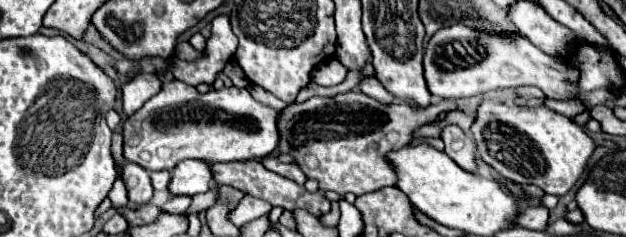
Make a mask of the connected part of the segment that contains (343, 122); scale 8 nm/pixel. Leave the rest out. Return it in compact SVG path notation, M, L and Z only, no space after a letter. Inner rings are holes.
M348 91L336 97L312 97L304 103L292 103L282 111L278 121L282 135L278 149L280 153L292 155L306 177L320 183L322 191L364 195L396 183L396 173L386 161L386 153L408 145L416 127L438 119L446 109L444 103L418 111L402 103L388 107L362 91ZM392 131L396 135L400 131L394 143L388 139Z

